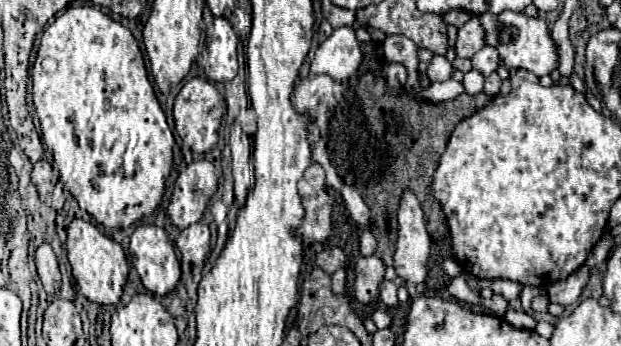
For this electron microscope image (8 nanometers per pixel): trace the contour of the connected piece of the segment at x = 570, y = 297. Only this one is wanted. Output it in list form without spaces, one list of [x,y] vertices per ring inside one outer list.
[[[582,264],[568,278],[558,280],[550,286],[550,300],[556,304],[562,304],[562,306],[576,302],[588,284],[588,278],[590,278],[590,268],[586,264]]]

